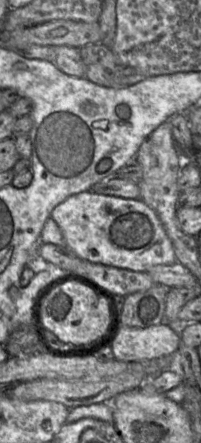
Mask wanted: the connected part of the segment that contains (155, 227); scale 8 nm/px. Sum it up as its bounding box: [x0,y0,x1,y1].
[51,191,177,272]

